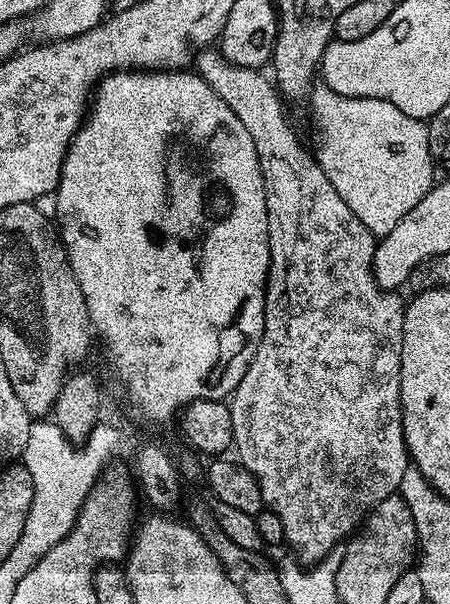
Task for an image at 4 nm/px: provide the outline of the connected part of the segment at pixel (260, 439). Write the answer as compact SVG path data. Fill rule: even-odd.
M215 47L200 48L198 52L194 54L193 69L194 72L198 73L199 76L205 79L205 83L209 83L209 87L213 87L213 91L217 91L217 95L221 95L221 99L225 99L225 103L229 103L229 107L233 112L235 112L237 119L241 119L241 123L245 123L245 131L249 131L249 135L253 139L253 147L257 147L257 155L259 156L259 162L261 163L261 175L263 176L264 183L267 184L267 218L269 219L269 255L271 256L271 270L267 272L265 327L263 328L263 334L261 335L261 343L257 347L253 359L249 363L249 367L245 371L241 383L237 383L235 392L232 393L229 398L231 418L233 419L233 435L235 436L233 449L234 452L239 452L239 454L237 454L239 464L255 476L257 487L261 487L264 506L268 509L272 509L272 511L277 515L277 519L281 519L283 539L286 548L291 548L301 560L309 561L307 563L316 563L322 560L331 549L338 546L344 538L348 535L354 534L356 530L362 526L367 514L377 507L377 503L381 503L387 497L393 497L398 494L401 475L405 475L405 471L409 468L409 454L407 451L407 444L403 438L403 412L401 411L401 347L403 346L403 310L405 308L405 301L404 298L399 298L400 294L398 292L383 289L375 281L375 272L373 271L373 255L375 254L375 246L377 244L375 234L369 232L365 227L365 223L361 223L361 219L357 219L357 215L353 215L353 211L349 211L349 207L345 207L345 199L341 199L341 195L337 195L337 187L333 187L333 183L329 183L325 171L321 171L318 160L316 160L312 154L310 157L310 155L303 150L303 145L299 142L299 137L295 134L294 127L287 122L287 113L283 110L285 101L274 80L272 80L268 74L266 77L266 72L257 69L250 69L249 67L237 67L233 63L229 63L224 59L218 48Z

